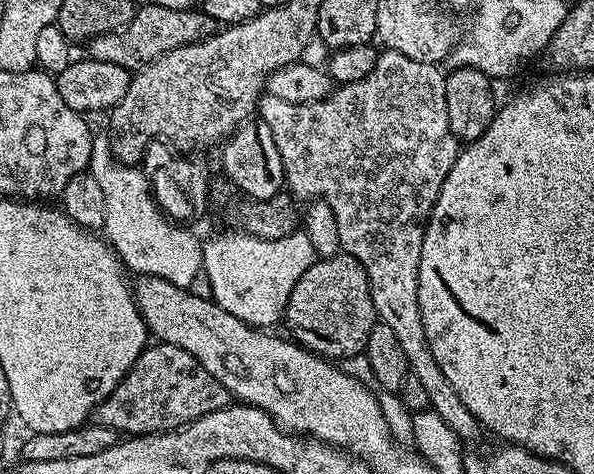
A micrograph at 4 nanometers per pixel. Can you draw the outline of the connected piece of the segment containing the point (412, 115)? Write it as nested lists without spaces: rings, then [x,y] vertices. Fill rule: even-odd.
[[[382,50],[378,53],[376,66],[372,66],[372,74],[360,78],[360,82],[335,87],[322,100],[303,104],[284,102],[266,94],[261,97],[256,112],[262,115],[261,123],[272,130],[272,138],[276,142],[276,150],[280,150],[284,166],[284,184],[290,196],[303,202],[317,198],[332,208],[339,226],[341,251],[364,266],[378,320],[395,332],[404,349],[404,358],[408,358],[410,375],[420,378],[420,386],[424,386],[424,394],[428,394],[430,408],[444,418],[461,441],[469,442],[480,432],[478,419],[468,406],[464,406],[464,402],[460,402],[460,394],[456,394],[452,382],[444,378],[444,370],[436,366],[436,358],[432,358],[432,350],[424,334],[418,301],[418,267],[426,221],[444,186],[444,178],[448,178],[448,170],[452,170],[460,151],[460,142],[448,126],[445,85],[446,78],[439,65],[416,62],[399,52]]]

